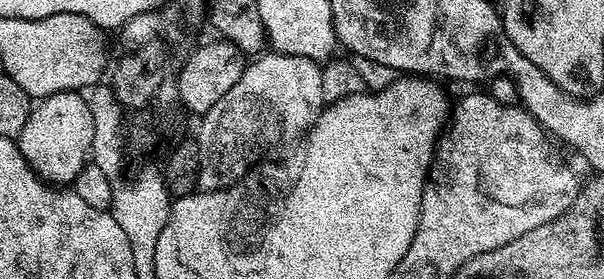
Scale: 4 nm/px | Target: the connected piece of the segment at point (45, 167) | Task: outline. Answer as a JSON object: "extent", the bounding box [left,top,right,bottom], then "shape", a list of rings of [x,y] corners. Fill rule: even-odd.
{"extent":[18,91,94,186],"shape":[[[79,91],[54,93],[33,107],[18,140],[20,152],[41,180],[56,186],[71,185],[90,160],[94,142],[94,114],[90,114],[87,99]]]}

